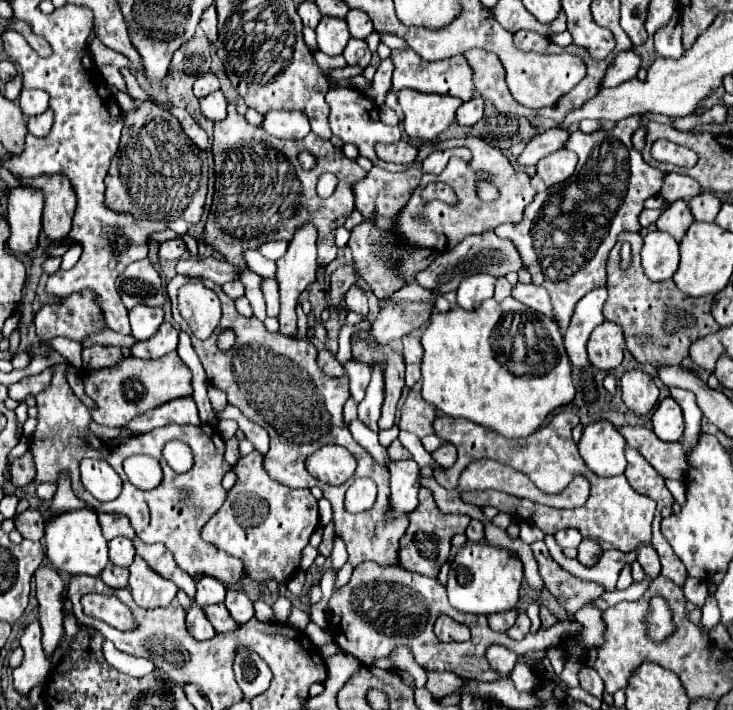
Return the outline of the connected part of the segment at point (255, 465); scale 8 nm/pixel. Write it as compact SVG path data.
M254 450L234 466L236 484L226 496L224 506L204 524L202 540L218 546L244 564L250 580L266 584L268 580L288 582L300 566L302 548L320 522L318 502L306 488L288 488L268 478L262 470L262 456Z

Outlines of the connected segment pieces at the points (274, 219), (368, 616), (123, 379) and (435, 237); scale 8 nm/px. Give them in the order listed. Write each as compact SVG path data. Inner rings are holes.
M228 106L228 116L214 124L214 198L204 226L202 240L220 248L226 260L236 268L246 268L244 254L258 250L268 240L292 240L302 224L312 222L318 230L318 266L326 266L336 258L334 236L336 229L352 214L354 194L350 186L356 178L364 178L362 170L354 160L346 158L344 152L332 142L322 140L313 132L299 140L280 140L260 126L252 126L244 116L236 112L236 106ZM302 152L310 152L316 158L312 170L304 170L298 162ZM322 172L332 172L338 178L338 188L328 200L318 198L316 180Z
M362 562L362 566L354 568L354 574L350 578L350 582L346 586L342 586L340 590L334 590L330 600L328 600L328 626L330 630L336 634L334 642L340 646L342 652L352 654L360 664L364 666L374 666L378 660L386 660L390 658L390 654L398 648L398 646L408 646L414 660L426 668L426 672L454 672L462 678L480 678L480 680L496 680L498 676L488 668L486 658L484 658L484 642L478 640L478 644L474 642L476 638L468 640L470 648L464 648L464 642L440 642L434 632L432 626L438 618L440 612L452 616L458 622L464 622L470 626L472 632L472 624L482 624L482 620L486 620L486 616L476 616L476 614L464 614L458 612L456 608L450 606L448 602L448 594L446 588L436 580L436 578L428 578L428 576L418 576L414 572L408 572L400 566L378 566L376 562Z
M176 352L166 354L158 360L144 360L144 358L126 358L114 370L92 370L86 374L84 390L86 394L98 404L98 410L92 410L92 420L102 426L126 426L134 416L144 414L146 410L152 410L168 400L190 396L192 384L190 384L190 368L180 360Z
M466 136L466 138L454 138L454 140L444 140L444 142L432 142L432 144L424 144L418 152L418 158L426 158L428 154L436 152L436 150L446 150L446 148L456 148L456 146L466 146L472 150L472 162L464 164L458 158L450 158L450 164L446 166L446 170L438 176L434 174L424 174L420 186L414 190L410 202L404 206L402 214L396 220L394 230L398 234L402 234L404 240L408 240L410 244L418 244L418 246L426 246L438 252L444 250L452 250L464 236L468 234L480 234L482 230L488 228L496 228L504 222L512 222L518 224L524 216L524 208L532 202L532 198L536 196L534 186L530 184L530 176L522 170L516 170L510 160L502 154L502 150L490 146L488 142L474 138L474 136ZM480 174L490 174L488 184L492 184L498 190L498 198L494 202L484 202L478 198L478 182L484 180L480 178ZM430 182L446 182L454 188L456 196L458 196L458 204L456 206L448 206L448 204L432 204L432 202L424 202L420 198L420 192L426 188L426 184Z

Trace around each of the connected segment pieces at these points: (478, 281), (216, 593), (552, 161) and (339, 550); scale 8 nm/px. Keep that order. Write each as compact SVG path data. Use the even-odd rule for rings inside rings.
M474 274L466 278L466 282L462 282L456 290L456 304L468 312L478 308L484 300L492 298L494 282L496 278L490 274Z
M200 578L198 580L198 590L196 590L196 602L200 606L206 606L206 604L218 604L218 602L224 602L224 596L226 596L226 588L222 582L218 582L216 578Z
M562 148L562 150L542 158L536 164L536 176L546 186L554 186L554 184L560 184L566 178L570 178L574 174L574 168L576 168L576 154Z
M334 536L334 550L332 550L332 566L334 568L342 568L344 564L346 564L346 560L348 560L348 554L346 554L346 548L344 548L344 544L342 544L342 540L338 538L338 536Z

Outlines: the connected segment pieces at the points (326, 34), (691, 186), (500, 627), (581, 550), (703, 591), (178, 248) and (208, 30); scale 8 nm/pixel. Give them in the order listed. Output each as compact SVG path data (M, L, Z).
M322 16L320 24L316 26L316 36L318 36L318 50L328 56L342 54L346 42L350 40L346 20L330 16Z
M666 174L664 176L664 184L662 184L662 198L666 202L676 202L676 200L690 200L692 196L696 196L700 192L700 188L696 188L698 184L690 178L690 176L682 176L682 174Z
M510 610L510 614L490 614L488 616L488 626L494 632L506 632L514 626L516 622L516 610Z
M582 540L578 546L578 562L582 566L594 566L602 554L602 546L596 540Z
M688 577L683 585L683 593L685 598L699 606L704 606L708 597L708 587L704 580Z
M172 238L172 240L166 240L160 244L160 250L158 250L158 256L162 260L178 260L182 258L182 254L186 252L186 244L182 238Z
M212 4L210 8L206 8L206 12L204 12L204 16L202 16L202 20L200 20L200 28L204 30L204 34L206 34L206 38L210 40L210 42L216 42L216 38L218 38L218 30L216 30L216 6Z

